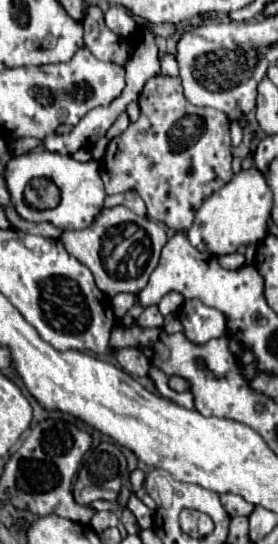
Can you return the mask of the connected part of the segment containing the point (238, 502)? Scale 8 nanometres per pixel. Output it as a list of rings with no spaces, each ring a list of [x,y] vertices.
[[[223,493],[221,495],[221,505],[225,507],[225,511],[233,517],[233,515],[251,515],[253,505],[247,503],[243,497],[233,495],[233,493]]]

